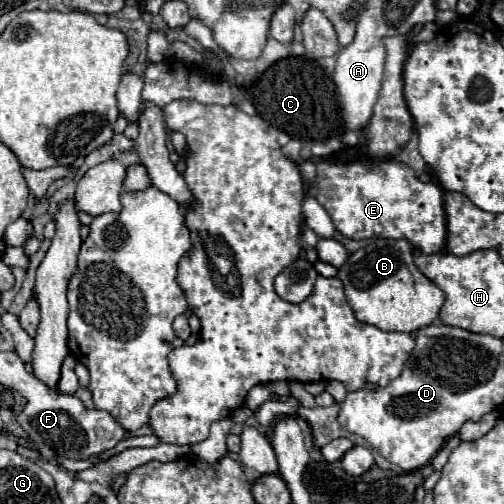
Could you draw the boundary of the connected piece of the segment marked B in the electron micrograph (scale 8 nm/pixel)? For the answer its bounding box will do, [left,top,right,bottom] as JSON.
[339,238,445,332]

